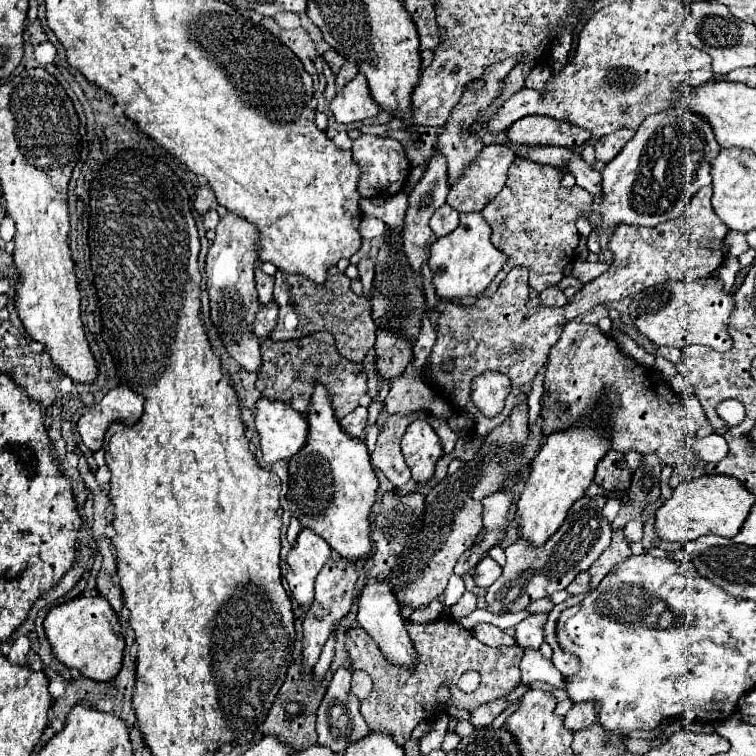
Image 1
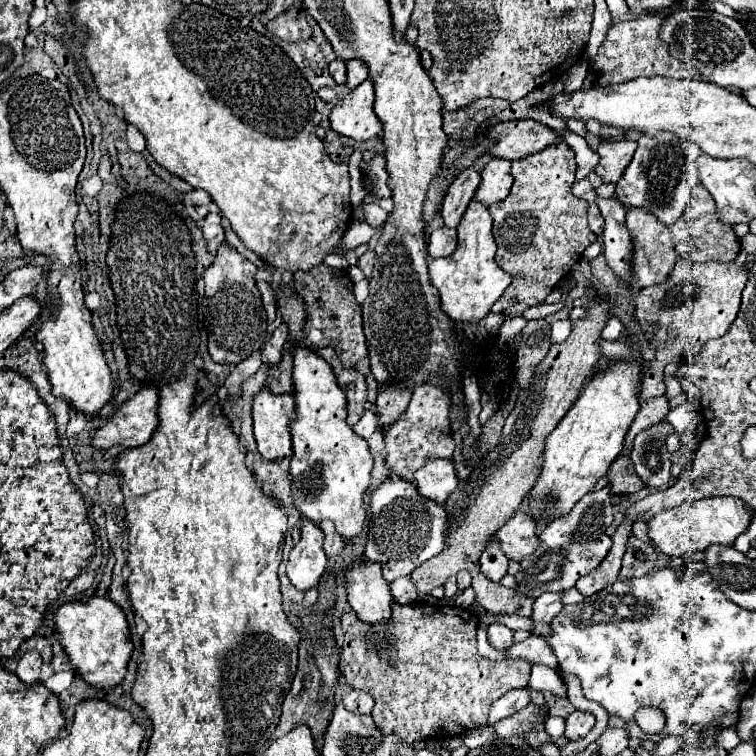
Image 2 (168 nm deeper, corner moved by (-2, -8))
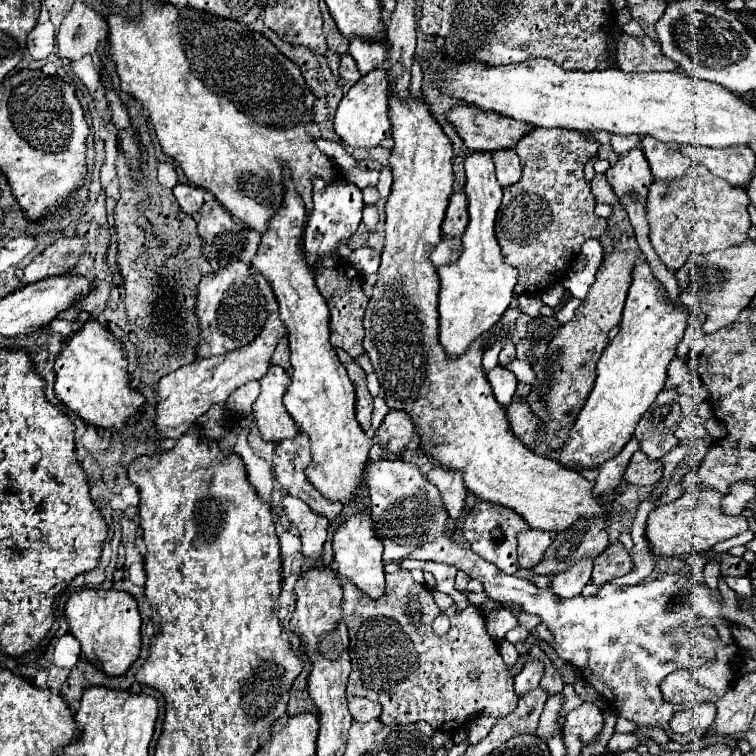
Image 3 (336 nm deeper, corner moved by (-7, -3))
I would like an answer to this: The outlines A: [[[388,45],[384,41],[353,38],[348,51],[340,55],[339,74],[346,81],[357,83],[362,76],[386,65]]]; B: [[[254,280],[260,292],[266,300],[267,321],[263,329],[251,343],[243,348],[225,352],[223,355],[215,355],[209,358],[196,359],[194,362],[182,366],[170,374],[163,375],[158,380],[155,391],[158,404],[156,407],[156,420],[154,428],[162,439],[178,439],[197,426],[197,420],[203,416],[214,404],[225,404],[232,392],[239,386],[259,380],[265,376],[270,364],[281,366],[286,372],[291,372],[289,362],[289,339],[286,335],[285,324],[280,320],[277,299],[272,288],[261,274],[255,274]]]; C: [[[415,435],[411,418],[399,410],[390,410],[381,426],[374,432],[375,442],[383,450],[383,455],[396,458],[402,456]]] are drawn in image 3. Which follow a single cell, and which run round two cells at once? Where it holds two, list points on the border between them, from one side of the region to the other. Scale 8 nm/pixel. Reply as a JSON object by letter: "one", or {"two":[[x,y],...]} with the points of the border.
{"A":{"two":[[346,52],[353,58],[358,71],[362,75]]},"B":{"two":[[286,335],[274,347],[270,363]]},"C":"one"}

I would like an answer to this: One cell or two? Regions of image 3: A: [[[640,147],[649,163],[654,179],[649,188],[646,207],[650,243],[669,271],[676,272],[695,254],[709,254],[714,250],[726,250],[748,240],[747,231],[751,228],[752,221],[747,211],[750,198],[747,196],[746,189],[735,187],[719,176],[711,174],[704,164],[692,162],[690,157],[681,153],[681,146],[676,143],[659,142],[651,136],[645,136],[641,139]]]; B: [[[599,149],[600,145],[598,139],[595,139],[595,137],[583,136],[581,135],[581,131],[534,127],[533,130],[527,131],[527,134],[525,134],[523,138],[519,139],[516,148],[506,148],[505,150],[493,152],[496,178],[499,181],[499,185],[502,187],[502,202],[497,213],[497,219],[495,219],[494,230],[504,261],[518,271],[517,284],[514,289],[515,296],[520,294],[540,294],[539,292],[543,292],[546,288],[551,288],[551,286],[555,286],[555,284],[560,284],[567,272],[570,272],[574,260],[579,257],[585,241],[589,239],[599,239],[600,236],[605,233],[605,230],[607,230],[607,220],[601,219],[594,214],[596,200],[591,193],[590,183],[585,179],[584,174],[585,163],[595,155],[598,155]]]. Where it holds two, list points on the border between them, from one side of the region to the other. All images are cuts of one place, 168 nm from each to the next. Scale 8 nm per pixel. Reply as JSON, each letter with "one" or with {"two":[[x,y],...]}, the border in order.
{"A":{"two":[[693,162],[682,176],[669,180],[654,180]]},"B":{"two":[[515,148],[521,164],[521,174],[516,181],[502,187]]}}

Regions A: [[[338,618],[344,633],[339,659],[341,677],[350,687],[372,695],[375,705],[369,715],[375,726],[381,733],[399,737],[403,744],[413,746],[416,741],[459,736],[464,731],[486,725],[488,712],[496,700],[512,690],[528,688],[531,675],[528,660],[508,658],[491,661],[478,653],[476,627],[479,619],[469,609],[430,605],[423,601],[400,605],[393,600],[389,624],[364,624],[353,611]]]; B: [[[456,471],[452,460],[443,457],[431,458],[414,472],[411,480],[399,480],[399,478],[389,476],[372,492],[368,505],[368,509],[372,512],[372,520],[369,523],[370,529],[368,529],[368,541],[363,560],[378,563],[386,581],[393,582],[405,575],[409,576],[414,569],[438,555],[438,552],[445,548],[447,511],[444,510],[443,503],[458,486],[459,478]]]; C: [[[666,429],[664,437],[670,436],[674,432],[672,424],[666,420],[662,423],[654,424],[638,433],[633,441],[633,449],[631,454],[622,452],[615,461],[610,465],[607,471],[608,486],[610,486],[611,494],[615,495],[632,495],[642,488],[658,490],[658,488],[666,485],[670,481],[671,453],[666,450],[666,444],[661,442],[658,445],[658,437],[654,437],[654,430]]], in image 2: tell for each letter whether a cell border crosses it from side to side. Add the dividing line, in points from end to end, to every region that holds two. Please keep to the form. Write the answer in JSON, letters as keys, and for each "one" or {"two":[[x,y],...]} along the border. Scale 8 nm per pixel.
{"A":"one","B":{"two":[[412,479],[415,487],[423,496],[427,496],[442,506]]},"C":{"two":[[629,454],[635,472],[645,487]]}}

